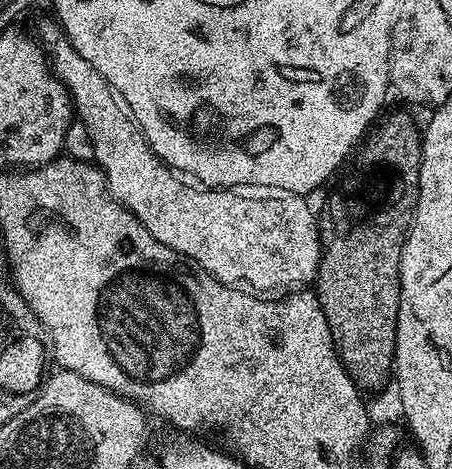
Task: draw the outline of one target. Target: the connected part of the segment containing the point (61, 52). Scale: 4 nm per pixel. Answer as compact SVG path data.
M56 19L39 21L35 36L47 53L53 73L61 79L73 99L76 119L81 120L83 126L87 126L87 134L91 134L91 146L95 146L93 160L105 176L109 193L139 220L151 238L193 260L215 279L225 284L244 286L257 294L289 294L316 281L322 254L321 229L318 213L308 204L310 201L306 197L258 184L244 184L238 188L192 188L184 184L181 181L184 179L153 153L153 147L137 127L131 106L127 106L123 94L119 94L119 90L115 90L115 86L111 86L111 82L107 82L107 78L103 78L103 74L87 62L87 58L77 53Z

